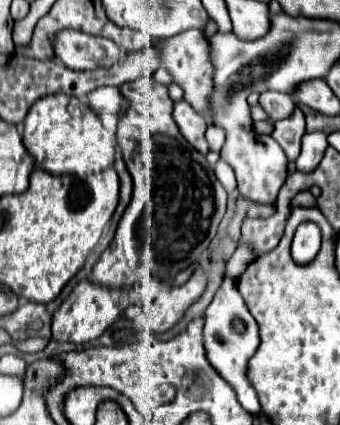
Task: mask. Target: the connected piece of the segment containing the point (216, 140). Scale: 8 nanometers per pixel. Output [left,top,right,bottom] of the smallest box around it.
[205,126,225,152]

